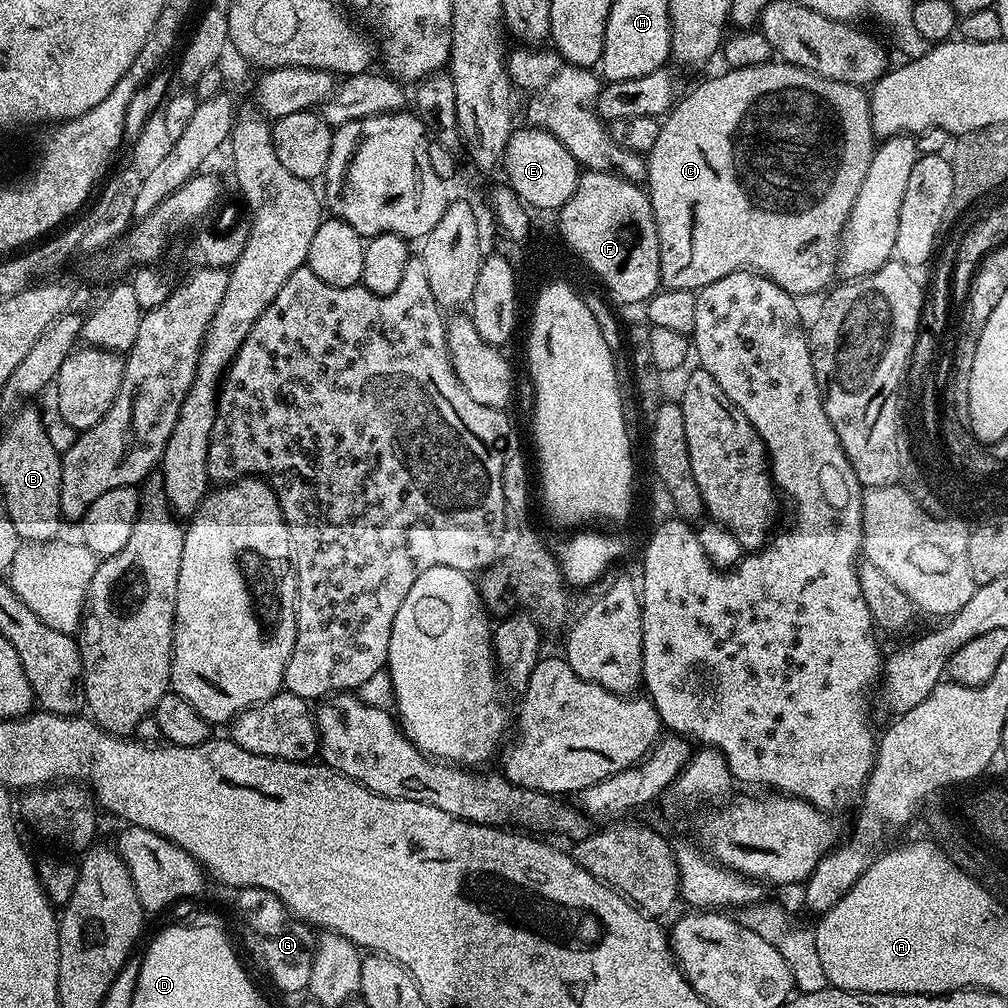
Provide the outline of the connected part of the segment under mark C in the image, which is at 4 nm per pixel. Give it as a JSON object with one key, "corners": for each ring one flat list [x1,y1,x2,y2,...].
{"corners":[[783,62,724,70,721,76,712,76,702,81,697,88,690,89,685,96,683,93,673,104,672,111,663,117,658,130,658,142,654,142,646,154,646,191,652,203,658,232,661,285,674,290,699,290,710,286,710,282,718,282,718,278,726,278,726,274,747,270,770,278,770,282,797,298,812,296,820,291,823,293,833,283,832,275,837,275,840,235,872,161,874,137,868,97,869,93,863,87,831,81,810,70]]}

